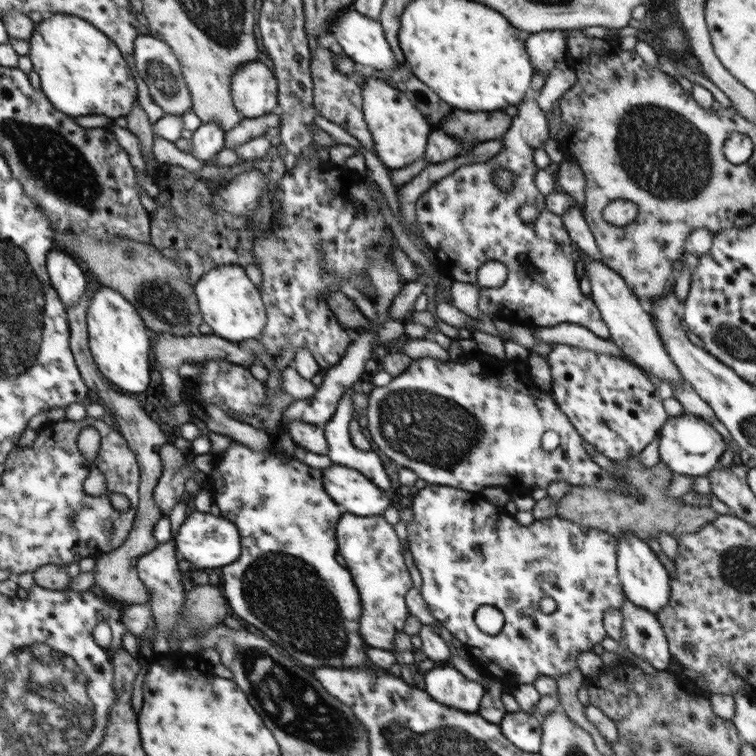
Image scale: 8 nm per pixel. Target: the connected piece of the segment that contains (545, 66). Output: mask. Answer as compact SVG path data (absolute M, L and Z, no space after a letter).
M565 30L530 33L525 43L535 72L542 72L545 79L556 62L566 60L568 39Z

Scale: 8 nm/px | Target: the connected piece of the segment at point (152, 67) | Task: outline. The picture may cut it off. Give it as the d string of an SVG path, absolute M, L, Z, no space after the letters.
M146 32L139 34L133 44L133 55L140 78L146 83L151 98L161 106L165 113L183 116L192 106L191 94L186 87L178 59L172 49L163 41L150 36Z

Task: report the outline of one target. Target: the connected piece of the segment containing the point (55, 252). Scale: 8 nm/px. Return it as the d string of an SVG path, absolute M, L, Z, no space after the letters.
M59 246L49 251L48 259L49 276L56 287L60 301L65 307L74 305L84 295L89 275L84 266L69 252Z

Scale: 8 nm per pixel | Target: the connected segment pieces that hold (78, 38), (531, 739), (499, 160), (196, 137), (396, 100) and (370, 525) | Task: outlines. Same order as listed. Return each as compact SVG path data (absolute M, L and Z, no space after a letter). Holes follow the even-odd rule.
M46 14L44 20L35 25L28 41L30 51L27 56L39 74L41 89L60 112L71 117L106 115L111 120L128 116L137 99L136 80L116 43L93 24L70 14Z
M516 711L507 713L498 724L502 734L516 748L524 752L538 753L541 747L541 722L530 713Z
M522 99L519 102L517 114L513 117L509 131L502 136L504 148L486 162L461 166L439 180L416 201L417 224L421 236L438 256L439 262L447 262L447 276L451 280L461 281L472 285L477 284L477 272L480 265L489 260L503 262L508 268L508 279L500 288L481 288L478 310L492 321L503 321L510 326L522 327L554 327L560 324L576 324L590 330L593 334L606 340L611 338L609 329L600 315L600 310L591 296L584 296L580 282L576 277L576 258L578 249L564 228L561 215L550 212L545 207L545 195L536 188L534 175L538 167L534 164L533 154L537 148L543 148L549 138L545 112L538 106L536 99ZM507 168L517 177L513 187L504 192L493 181L496 169ZM523 204L534 204L540 215L534 223L524 223L518 216L518 210Z
M215 122L202 123L193 132L192 155L198 160L207 161L225 148L225 132Z
M374 76L364 77L361 95L363 119L372 134L375 152L381 162L389 169L399 169L422 159L433 127L414 103L404 93Z
M343 511L336 525L336 536L337 552L346 561L362 599L359 624L362 638L366 645L392 651L394 639L404 630L409 615L405 596L412 587L398 535L383 515L361 517Z

